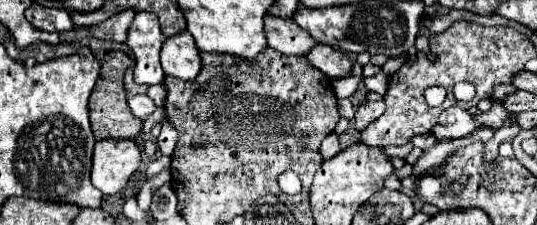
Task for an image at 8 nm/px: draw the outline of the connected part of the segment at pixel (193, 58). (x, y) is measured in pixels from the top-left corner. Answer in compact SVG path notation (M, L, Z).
M187 30L163 42L161 66L167 76L175 76L179 80L197 78L203 66L201 54L193 42L193 36Z

